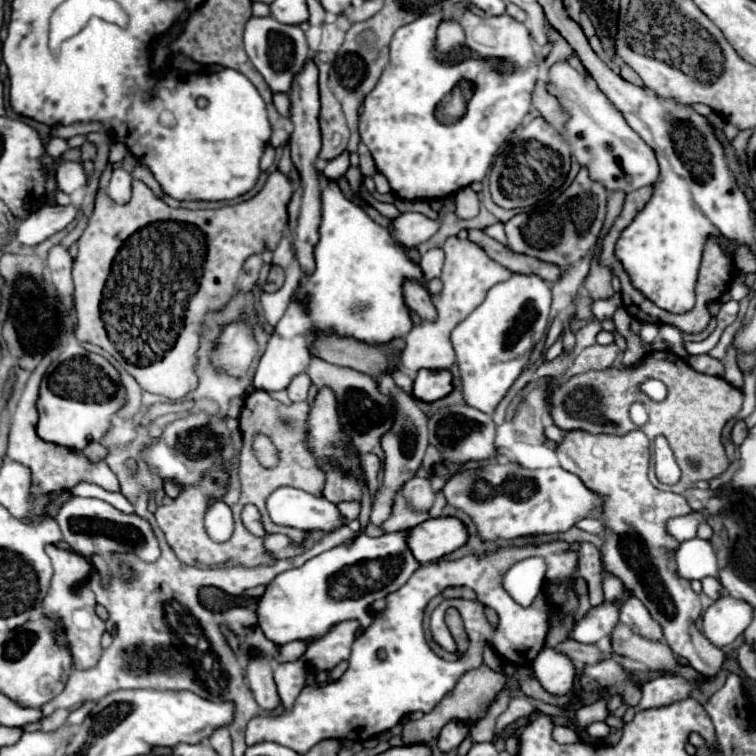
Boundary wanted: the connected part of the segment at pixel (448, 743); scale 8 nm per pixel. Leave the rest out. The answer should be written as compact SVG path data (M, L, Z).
M460 721L448 723L448 727L444 727L444 731L438 737L438 747L442 751L452 751L466 739L466 735L468 735L468 727L464 723Z

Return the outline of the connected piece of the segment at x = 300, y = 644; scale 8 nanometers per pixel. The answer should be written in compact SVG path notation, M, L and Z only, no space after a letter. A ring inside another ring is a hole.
M292 641L292 643L286 643L284 647L280 647L280 657L278 657L278 663L284 663L284 661L296 661L304 655L306 647L310 645L310 641Z

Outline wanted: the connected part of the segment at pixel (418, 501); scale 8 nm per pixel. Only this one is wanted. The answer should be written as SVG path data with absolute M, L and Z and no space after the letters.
M422 477L410 479L402 487L402 495L410 501L410 507L418 511L428 511L436 497L436 493L430 489L430 479L422 479Z

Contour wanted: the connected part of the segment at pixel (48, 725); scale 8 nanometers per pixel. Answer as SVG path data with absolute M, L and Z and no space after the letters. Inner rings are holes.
M66 709L54 711L52 715L48 715L48 717L44 717L44 719L40 721L42 731L56 731L56 729L60 729L60 727L66 723L66 717L68 717L68 711L66 711Z

